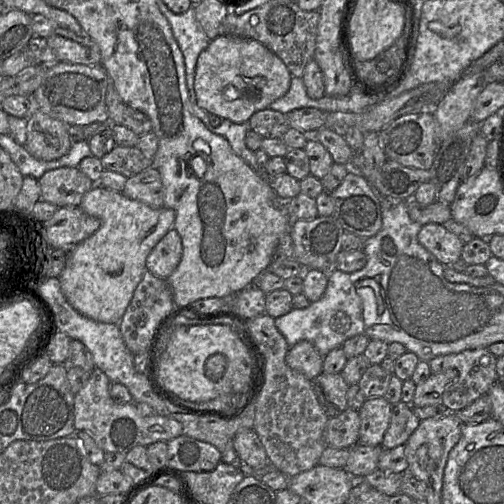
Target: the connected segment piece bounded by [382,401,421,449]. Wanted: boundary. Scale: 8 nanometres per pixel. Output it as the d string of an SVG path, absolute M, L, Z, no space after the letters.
M400 401L392 405L390 425L382 441L383 449L404 445L419 426L420 421L410 404Z

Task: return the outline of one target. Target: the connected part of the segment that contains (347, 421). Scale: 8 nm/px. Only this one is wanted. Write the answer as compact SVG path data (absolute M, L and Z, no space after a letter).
M347 408L338 416L329 418L324 439L328 447L351 448L359 443L360 415L358 410Z

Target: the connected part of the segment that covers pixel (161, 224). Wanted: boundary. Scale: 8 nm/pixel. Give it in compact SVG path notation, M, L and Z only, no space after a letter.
M101 185L88 191L79 207L98 218L101 225L93 235L66 252L65 266L58 276L61 290L80 314L97 322L118 324L147 271L147 256L173 228L175 211L166 207L153 209Z

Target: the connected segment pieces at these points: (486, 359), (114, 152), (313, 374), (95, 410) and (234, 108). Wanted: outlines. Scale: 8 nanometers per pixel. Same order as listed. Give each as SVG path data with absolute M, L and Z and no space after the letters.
M487 348L468 349L455 354L441 355L430 360L431 373L440 373L447 370L457 370L458 376L446 387L442 403L450 412L459 412L479 397L488 393L497 382L496 363L498 357Z
M116 146L100 160L104 170L120 173L127 178L140 173L153 164L153 158L146 157L136 146Z
M307 340L299 341L290 347L285 360L291 369L303 374L311 381L323 372L324 357Z
M95 367L86 385L75 394L74 426L76 431L88 432L97 445L106 453L128 453L135 446L148 446L157 441L168 442L183 435L183 426L170 416L154 414L141 415L136 403L116 403L109 393L111 381L108 376Z
M218 35L198 57L194 91L200 108L235 123L248 123L255 112L287 93L291 77L284 62L259 41Z

